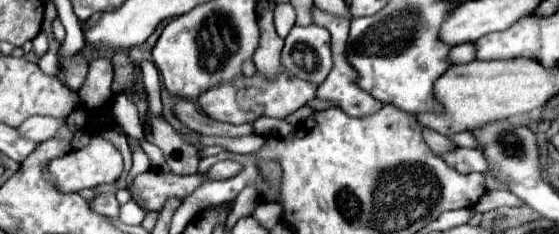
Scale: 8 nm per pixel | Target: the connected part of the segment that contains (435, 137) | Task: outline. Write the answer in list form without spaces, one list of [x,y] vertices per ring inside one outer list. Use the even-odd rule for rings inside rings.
[[[429,128],[423,130],[423,138],[425,138],[427,146],[433,150],[433,154],[437,154],[437,156],[443,156],[445,152],[451,152],[451,150],[457,148],[457,146],[451,142],[451,138],[447,138],[447,136],[443,136],[443,134],[437,134],[435,130],[429,130]]]

